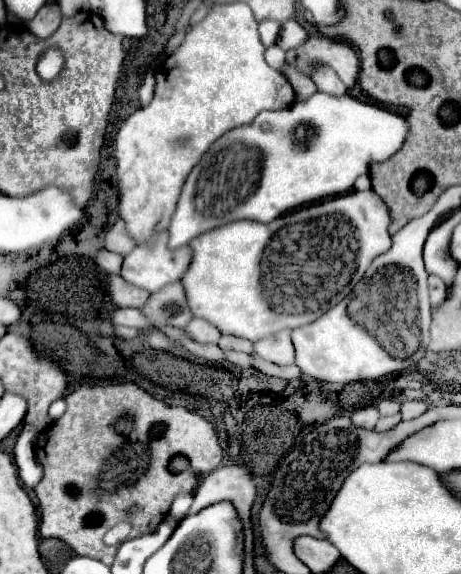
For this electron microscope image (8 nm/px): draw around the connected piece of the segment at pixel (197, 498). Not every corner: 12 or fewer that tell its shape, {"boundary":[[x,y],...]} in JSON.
{"boundary":[[243,464],[207,474],[189,514],[231,502],[249,538],[257,488]]}

